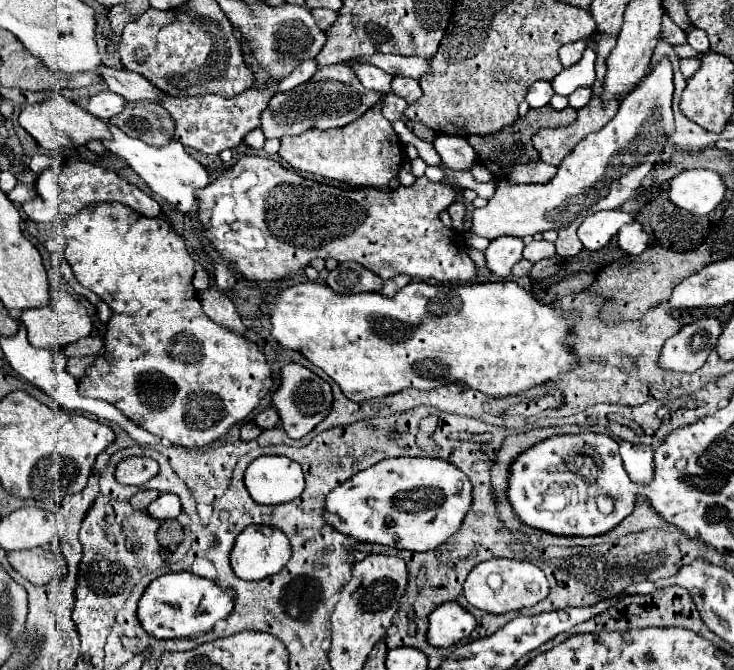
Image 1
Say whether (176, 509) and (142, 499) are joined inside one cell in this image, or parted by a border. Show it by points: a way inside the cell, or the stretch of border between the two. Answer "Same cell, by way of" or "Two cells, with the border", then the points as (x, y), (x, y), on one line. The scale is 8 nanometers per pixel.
Two cells, with the border (147, 511), (148, 505), (150, 505), (150, 503), (152, 503), (154, 499), (157, 499), (158, 495), (161, 494)

